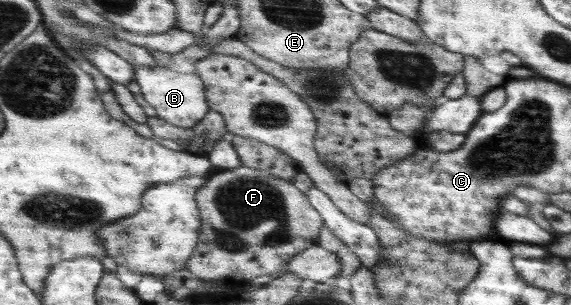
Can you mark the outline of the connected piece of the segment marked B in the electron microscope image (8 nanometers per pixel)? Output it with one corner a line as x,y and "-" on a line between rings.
155,65
134,66
134,79
143,92
143,98
156,110
156,115
170,125
192,129
208,113
205,87
194,74
171,72
167,67

